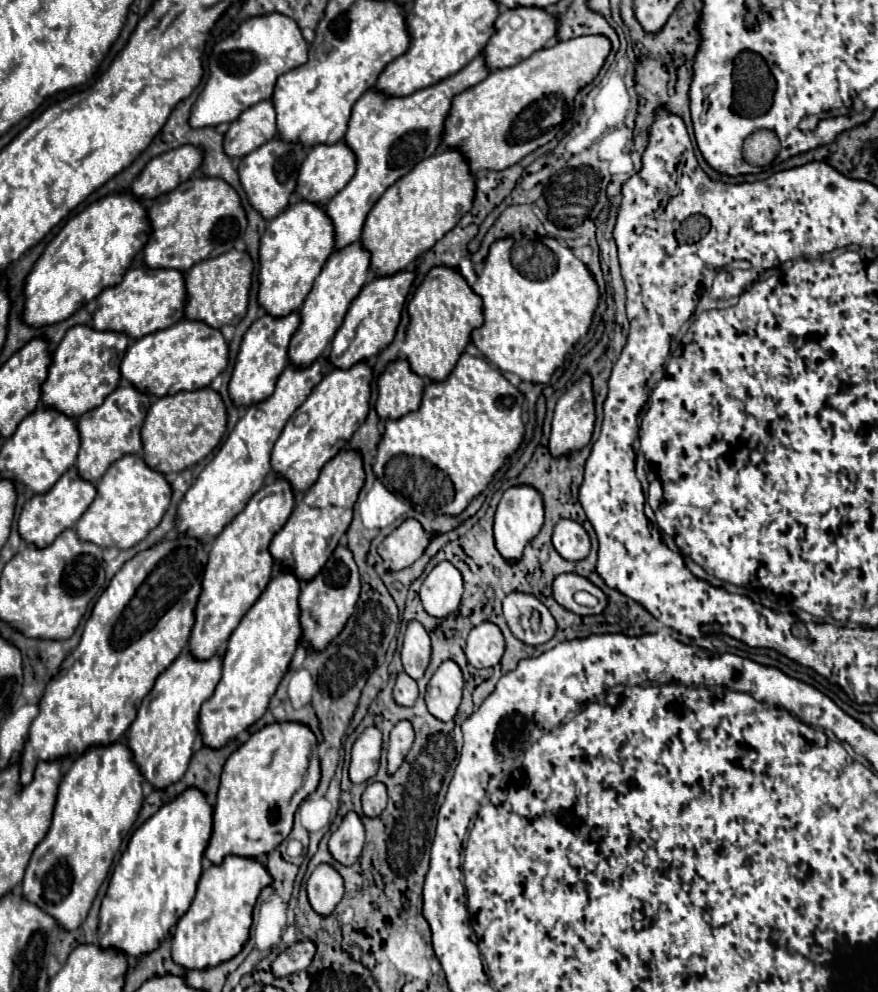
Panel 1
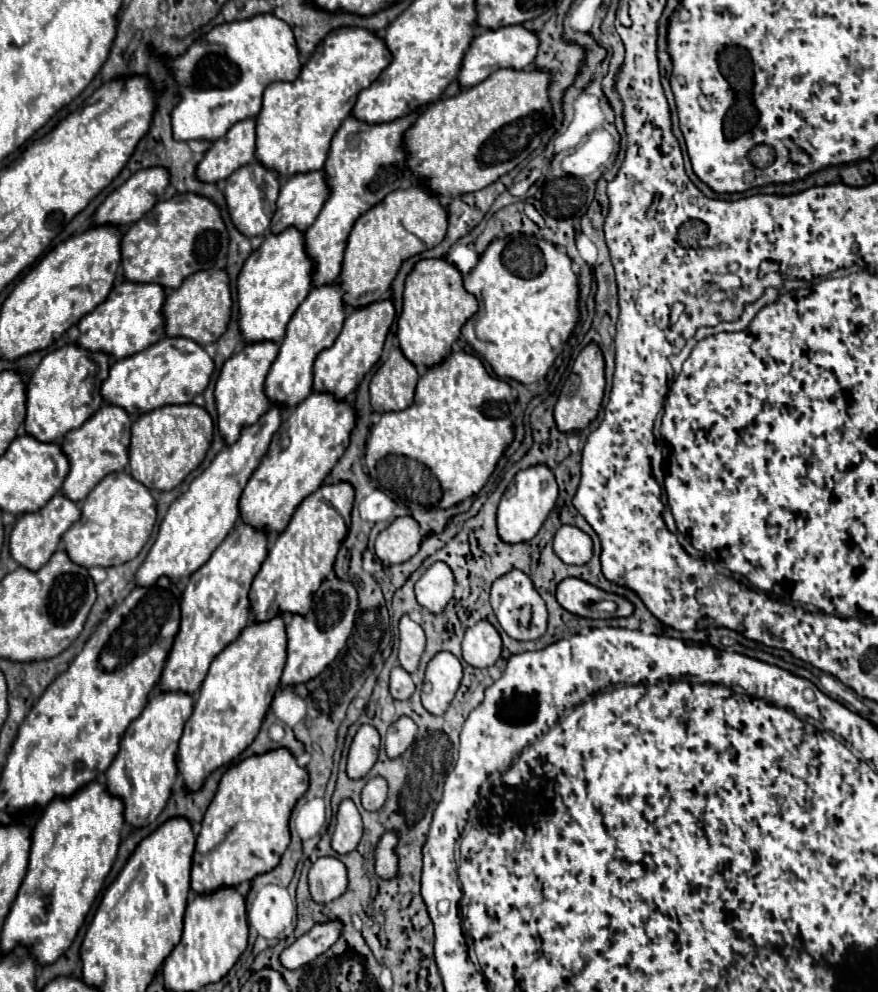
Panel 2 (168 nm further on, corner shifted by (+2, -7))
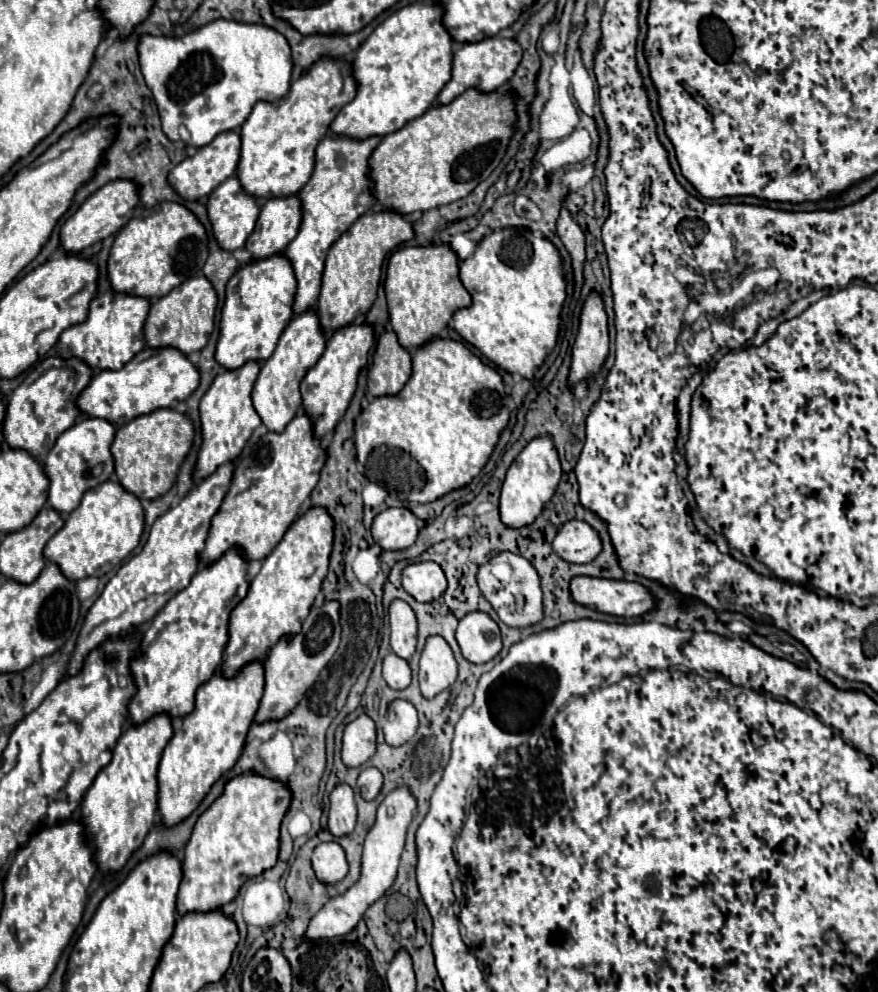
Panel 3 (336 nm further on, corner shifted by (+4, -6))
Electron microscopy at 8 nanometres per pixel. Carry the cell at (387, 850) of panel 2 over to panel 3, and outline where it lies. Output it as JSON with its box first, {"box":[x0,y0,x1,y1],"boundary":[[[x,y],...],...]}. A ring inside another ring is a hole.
{"box":[304,788,416,940],"boundary":[[[396,788],[392,790],[384,802],[378,806],[378,814],[376,814],[376,824],[370,828],[366,842],[364,842],[364,852],[362,852],[362,878],[348,888],[344,894],[332,898],[308,924],[308,930],[304,934],[304,940],[320,940],[320,938],[338,938],[348,934],[358,920],[362,918],[362,914],[366,912],[366,908],[376,902],[378,898],[382,898],[386,894],[386,890],[394,884],[396,880],[396,870],[398,870],[398,862],[400,862],[400,854],[404,850],[404,838],[406,838],[406,828],[412,820],[412,814],[416,810],[416,800],[414,796],[406,790],[406,788]]]}

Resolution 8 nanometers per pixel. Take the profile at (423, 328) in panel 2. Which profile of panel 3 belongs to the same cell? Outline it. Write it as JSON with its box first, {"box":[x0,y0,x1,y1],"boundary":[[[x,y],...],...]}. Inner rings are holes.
{"box":[384,244,472,350],"boundary":[[[446,244],[396,250],[388,262],[384,288],[392,330],[396,332],[400,346],[406,350],[428,344],[448,326],[456,310],[472,304],[468,290],[458,278],[458,256]]]}

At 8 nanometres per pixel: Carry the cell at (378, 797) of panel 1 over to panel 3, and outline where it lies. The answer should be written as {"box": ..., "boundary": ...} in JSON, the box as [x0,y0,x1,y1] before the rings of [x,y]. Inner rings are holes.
{"box":[358,768,382,800],"boundary":[[[366,768],[358,776],[358,788],[364,800],[374,800],[382,790],[382,772],[378,768]]]}

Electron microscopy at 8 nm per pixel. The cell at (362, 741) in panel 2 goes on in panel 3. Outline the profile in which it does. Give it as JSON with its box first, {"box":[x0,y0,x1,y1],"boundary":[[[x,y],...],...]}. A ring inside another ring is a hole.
{"box":[342,714,376,768],"boundary":[[[366,714],[358,716],[344,730],[342,760],[348,768],[366,764],[376,754],[376,726]]]}

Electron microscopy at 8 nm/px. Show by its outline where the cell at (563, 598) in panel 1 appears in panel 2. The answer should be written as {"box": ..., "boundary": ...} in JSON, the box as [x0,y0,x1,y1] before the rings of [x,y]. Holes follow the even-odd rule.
{"box":[556,577,634,619],"boundary":[[[574,577],[564,579],[558,585],[556,599],[566,611],[570,611],[574,615],[580,615],[580,617],[590,617],[590,619],[612,617],[610,613],[604,613],[604,611],[592,611],[590,603],[594,603],[594,601],[614,601],[614,603],[618,603],[618,611],[614,613],[618,617],[628,617],[628,615],[634,613],[634,605],[628,599],[624,599],[616,593],[606,593],[604,589],[594,587],[586,581],[582,581],[582,579],[574,579]]]}

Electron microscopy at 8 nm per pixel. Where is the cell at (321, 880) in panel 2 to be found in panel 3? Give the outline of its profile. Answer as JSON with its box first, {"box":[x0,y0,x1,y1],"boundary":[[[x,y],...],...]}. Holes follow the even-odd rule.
{"box":[312,842,348,884],"boundary":[[[324,842],[314,848],[312,868],[322,884],[338,884],[348,874],[344,850],[336,842]]]}

